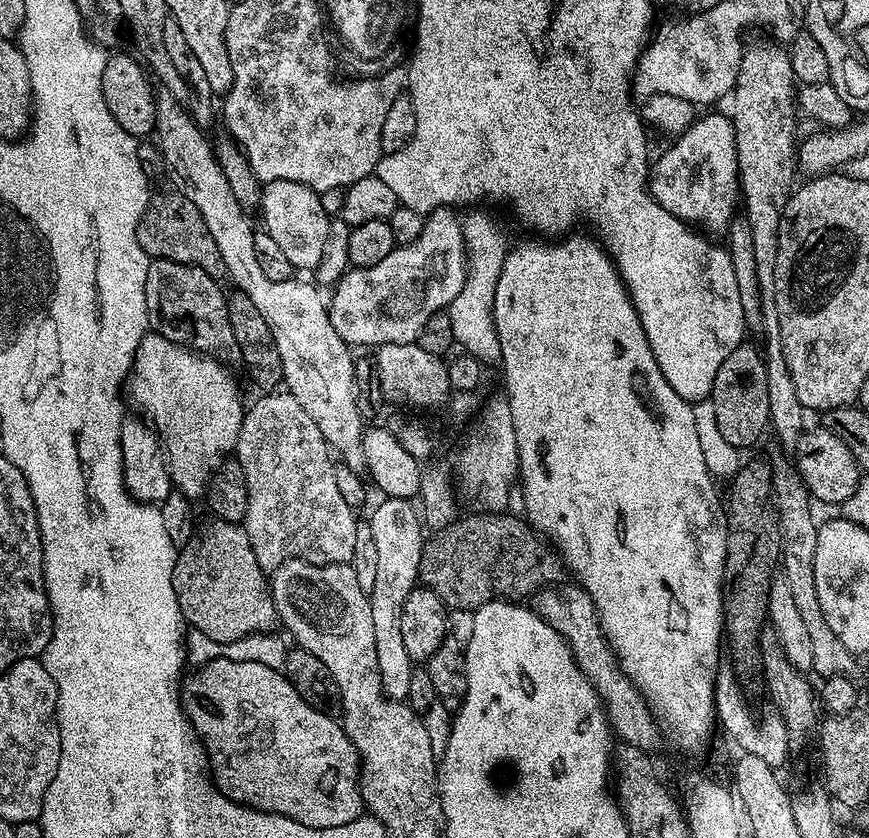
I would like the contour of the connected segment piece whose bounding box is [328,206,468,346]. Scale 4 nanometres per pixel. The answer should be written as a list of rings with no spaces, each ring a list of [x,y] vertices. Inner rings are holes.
[[[441,206],[434,212],[429,212],[422,234],[409,244],[396,247],[382,262],[374,262],[369,268],[349,267],[348,273],[341,278],[328,300],[328,317],[343,340],[350,346],[356,344],[414,344],[420,339],[422,326],[435,312],[447,309],[454,298],[458,298],[458,290],[462,290],[462,282],[466,282],[468,269],[468,251],[464,245],[464,235],[460,229],[461,217],[455,216],[453,209]]]

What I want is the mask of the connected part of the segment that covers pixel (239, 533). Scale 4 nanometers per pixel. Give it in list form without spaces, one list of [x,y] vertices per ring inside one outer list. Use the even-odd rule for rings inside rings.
[[[215,518],[209,519],[209,524],[204,524],[193,531],[190,542],[186,542],[186,546],[179,549],[176,553],[176,565],[174,566],[174,574],[172,581],[174,582],[174,594],[178,598],[178,606],[184,615],[184,623],[188,628],[197,628],[202,630],[202,634],[206,634],[206,638],[214,638],[223,644],[229,644],[235,640],[246,638],[255,632],[271,632],[277,627],[278,617],[276,614],[276,607],[272,601],[272,590],[270,587],[269,577],[266,575],[266,569],[258,562],[258,558],[254,554],[254,550],[250,546],[250,538],[244,533],[243,527],[239,524],[231,524],[225,520],[217,520]]]

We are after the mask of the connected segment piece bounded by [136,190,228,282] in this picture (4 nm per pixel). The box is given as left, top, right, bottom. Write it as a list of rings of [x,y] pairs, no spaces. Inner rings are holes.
[[[169,190],[160,192],[148,201],[148,209],[136,227],[136,237],[150,258],[173,260],[190,266],[198,266],[206,270],[217,282],[227,277],[226,262],[222,262],[222,254],[218,254],[218,245],[206,230],[206,222],[202,222],[202,214],[198,214],[194,202],[190,202],[180,192]]]

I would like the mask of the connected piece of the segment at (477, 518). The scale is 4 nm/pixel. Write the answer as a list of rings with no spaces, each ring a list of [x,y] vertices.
[[[472,512],[465,520],[457,518],[445,528],[439,529],[433,535],[436,537],[433,540],[431,537],[425,543],[420,562],[419,583],[436,591],[445,608],[457,608],[460,612],[471,614],[493,598],[524,598],[520,596],[528,595],[531,597],[545,586],[565,583],[566,569],[559,552],[541,539],[527,519],[519,515],[508,515],[498,512]]]

